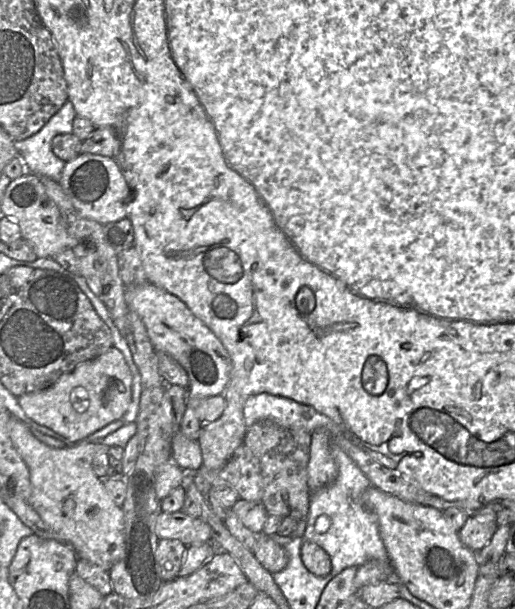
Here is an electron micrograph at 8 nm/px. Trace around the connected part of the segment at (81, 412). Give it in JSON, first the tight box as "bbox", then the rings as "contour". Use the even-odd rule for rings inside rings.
{"bbox":[17,346,132,442],"contour":[[[113,346],[102,355],[62,374],[50,386],[23,394],[17,399],[26,415],[36,423],[71,442],[80,442],[123,417],[131,402],[132,380],[132,373],[123,354]]]}

